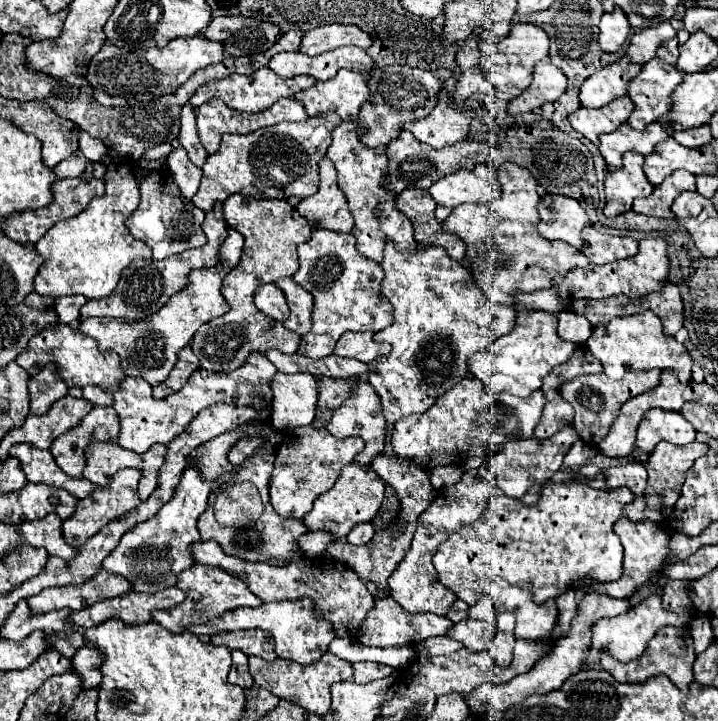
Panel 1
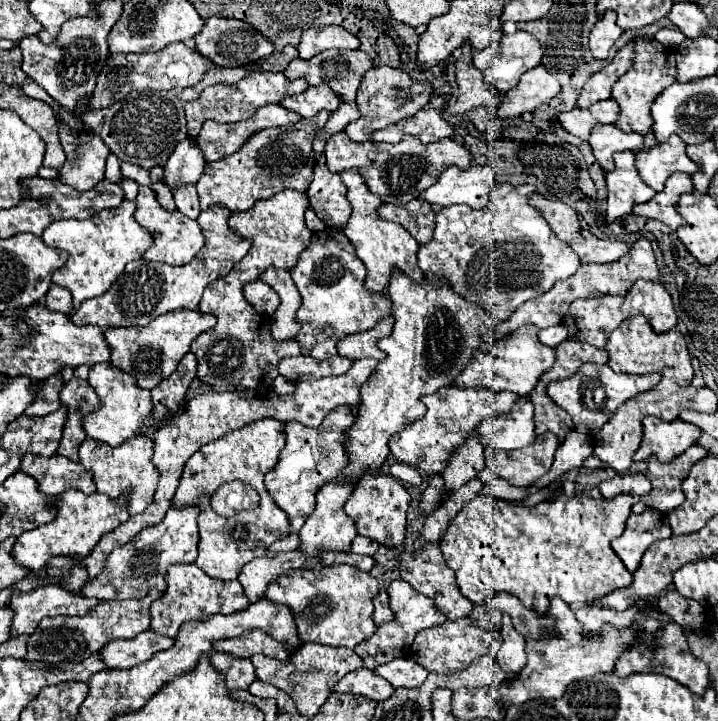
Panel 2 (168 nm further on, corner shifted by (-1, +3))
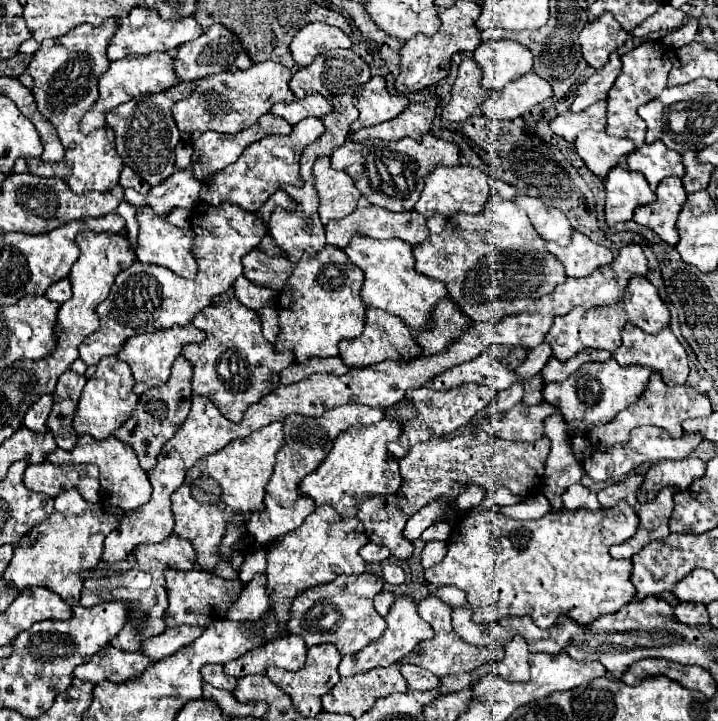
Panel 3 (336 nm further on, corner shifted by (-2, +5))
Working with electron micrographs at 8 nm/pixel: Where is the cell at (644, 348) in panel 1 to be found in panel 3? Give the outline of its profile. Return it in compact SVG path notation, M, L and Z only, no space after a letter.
M625 324L623 326L623 342L619 346L619 350L613 354L613 358L621 364L621 366L631 366L631 364L639 364L639 366L647 366L653 372L659 372L663 376L663 382L669 386L677 386L677 384L685 384L687 376L689 376L689 358L685 348L679 344L679 340L675 338L675 334L665 328L659 334L651 336L643 330L639 330L635 324Z

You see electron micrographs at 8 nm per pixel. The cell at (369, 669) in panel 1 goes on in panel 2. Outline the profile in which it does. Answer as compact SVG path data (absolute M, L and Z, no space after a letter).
M396 658L384 666L378 666L374 672L384 680L388 680L394 688L400 688L400 686L416 688L428 676L428 672L420 664L416 664L412 658Z

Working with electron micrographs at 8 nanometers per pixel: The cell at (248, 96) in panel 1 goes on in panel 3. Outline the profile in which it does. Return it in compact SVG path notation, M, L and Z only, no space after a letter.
M259 62L259 64L253 64L253 68L249 68L249 70L241 70L241 72L233 72L233 74L223 72L217 76L207 76L207 78L197 80L193 92L185 100L179 100L173 108L173 116L175 116L175 122L179 126L183 142L197 140L205 130L235 134L235 132L241 132L241 130L253 126L263 114L267 114L271 110L271 106L275 102L295 98L295 94L289 88L289 80L291 80L291 70L281 66L281 64L275 64L275 62Z

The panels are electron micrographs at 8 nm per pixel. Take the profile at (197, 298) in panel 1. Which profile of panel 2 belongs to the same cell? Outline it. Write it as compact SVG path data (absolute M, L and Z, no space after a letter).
M174 310L152 320L146 328L108 328L106 340L112 350L110 364L132 374L140 388L152 390L176 370L180 358L190 350L190 342L214 324L214 316L206 316L198 310Z

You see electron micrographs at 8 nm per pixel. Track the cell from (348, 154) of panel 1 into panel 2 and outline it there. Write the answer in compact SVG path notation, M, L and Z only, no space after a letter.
M346 170L340 174L342 182L348 188L348 202L352 204L352 216L344 228L344 236L352 242L352 246L356 248L358 258L364 262L368 274L366 274L366 288L370 292L380 292L380 294L388 294L388 284L392 278L394 270L400 270L404 274L408 274L408 278L412 278L414 282L422 282L424 274L418 268L418 260L416 260L416 252L418 252L418 242L400 226L394 222L386 222L380 220L376 214L376 208L382 204L380 198L376 194L372 194L366 186L364 186L364 178L358 174L358 170Z

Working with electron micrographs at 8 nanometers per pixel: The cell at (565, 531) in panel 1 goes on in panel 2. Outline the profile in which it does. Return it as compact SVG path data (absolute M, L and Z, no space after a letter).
M556 494L550 500L540 502L536 506L512 506L510 502L494 500L490 496L476 496L448 524L444 538L440 540L440 550L446 564L456 572L460 592L470 602L486 604L490 596L498 592L508 592L514 594L524 608L536 610L540 616L544 616L548 612L550 598L554 596L560 596L568 604L592 604L596 598L632 584L632 574L610 548L610 542L618 538L618 534L626 526L626 518L632 512L630 506L630 494L620 494L612 500L590 500L586 496L570 498L566 494Z

